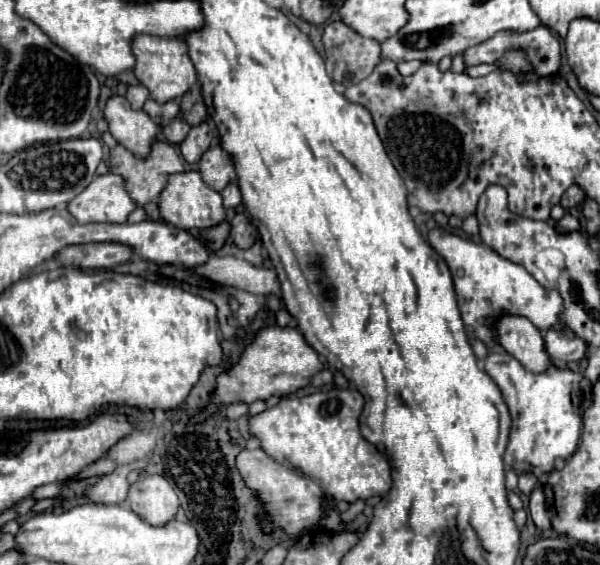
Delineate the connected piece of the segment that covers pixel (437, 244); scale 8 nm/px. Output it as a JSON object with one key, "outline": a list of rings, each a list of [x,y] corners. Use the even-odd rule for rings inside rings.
{"outline":[[[432,229],[428,233],[428,243],[446,261],[452,273],[458,309],[462,313],[464,323],[476,327],[474,336],[482,339],[488,347],[496,343],[492,325],[496,315],[502,315],[504,311],[512,315],[528,317],[538,329],[552,329],[552,327],[560,329],[560,323],[558,323],[558,315],[562,313],[560,293],[546,291],[522,265],[516,265],[500,257],[498,253],[494,253],[490,247],[482,243],[462,239],[444,229]]]}

